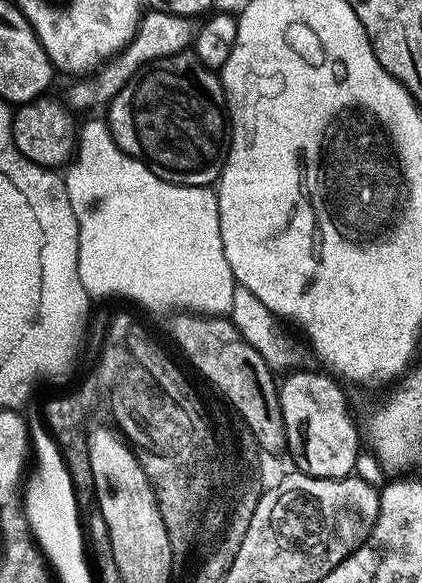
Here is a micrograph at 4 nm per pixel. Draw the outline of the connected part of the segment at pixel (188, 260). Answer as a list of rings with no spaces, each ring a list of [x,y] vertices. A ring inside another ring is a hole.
[[[105,119],[90,120],[80,128],[80,137],[77,143],[76,155],[73,157],[72,163],[65,169],[64,179],[66,182],[66,189],[68,196],[72,202],[72,210],[76,214],[76,222],[78,223],[78,269],[80,270],[80,282],[84,282],[86,291],[90,293],[91,297],[98,298],[98,296],[123,296],[126,300],[135,300],[138,304],[143,304],[146,308],[178,308],[174,310],[181,310],[186,314],[205,314],[207,316],[225,317],[232,310],[232,294],[236,287],[236,281],[232,274],[232,266],[228,266],[228,258],[224,258],[224,242],[220,238],[220,214],[218,213],[218,194],[213,187],[207,186],[205,188],[197,188],[196,186],[188,186],[187,184],[173,184],[167,180],[163,180],[148,167],[142,160],[136,159],[134,156],[128,155],[124,150],[120,150],[120,146],[116,146],[116,142],[110,133],[109,123]]]

